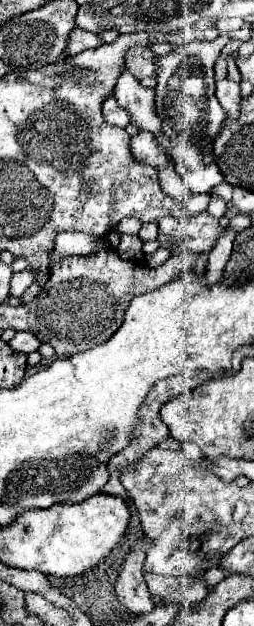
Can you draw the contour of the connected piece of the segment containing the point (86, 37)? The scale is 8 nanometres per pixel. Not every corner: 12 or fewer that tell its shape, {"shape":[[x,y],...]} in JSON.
{"shape":[[72,29],[66,55],[78,55],[100,45],[94,33]]}

